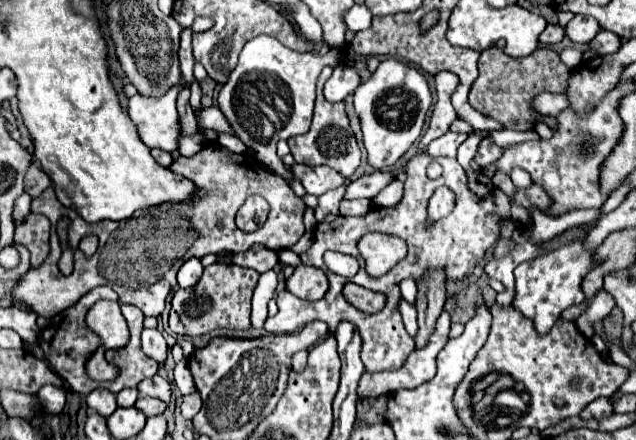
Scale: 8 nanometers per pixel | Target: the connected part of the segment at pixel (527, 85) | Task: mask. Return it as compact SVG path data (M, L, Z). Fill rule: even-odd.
M489 47L481 53L479 59L479 77L473 81L473 87L469 91L469 105L477 109L481 115L491 117L505 125L507 129L515 131L529 131L535 129L535 125L541 121L545 123L551 131L557 129L557 117L547 117L539 115L533 111L533 99L537 93L561 93L567 85L569 69L565 63L559 59L557 51L553 49L537 49L535 53L527 57L517 57L513 59L511 55L503 53L503 47Z

